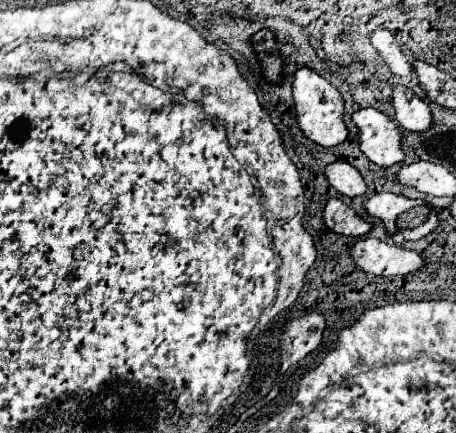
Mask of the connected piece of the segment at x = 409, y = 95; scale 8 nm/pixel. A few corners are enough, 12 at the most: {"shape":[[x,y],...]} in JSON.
{"shape":[[396,85],[396,121],[408,131],[432,127],[432,111],[408,87]]}

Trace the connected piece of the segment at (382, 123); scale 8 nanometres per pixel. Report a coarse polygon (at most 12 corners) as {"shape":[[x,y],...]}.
{"shape":[[378,109],[352,115],[362,153],[380,167],[402,163],[402,127]]}

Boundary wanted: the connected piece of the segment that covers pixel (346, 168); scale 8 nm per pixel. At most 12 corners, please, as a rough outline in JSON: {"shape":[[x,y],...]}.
{"shape":[[346,161],[330,163],[324,175],[342,195],[368,191],[362,173]]}

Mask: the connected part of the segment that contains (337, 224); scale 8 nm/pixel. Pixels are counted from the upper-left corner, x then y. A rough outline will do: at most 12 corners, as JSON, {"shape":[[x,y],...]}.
{"shape":[[342,199],[324,207],[324,223],[348,237],[366,235],[366,223]]}

